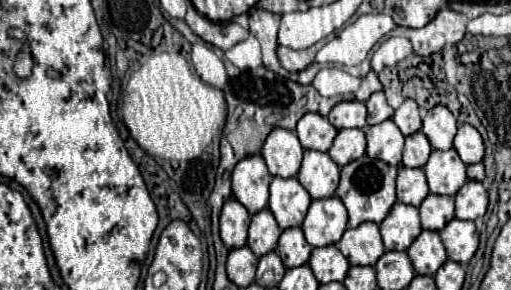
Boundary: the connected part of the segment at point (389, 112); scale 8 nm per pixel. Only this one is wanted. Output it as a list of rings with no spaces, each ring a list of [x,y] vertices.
[[[383,92],[373,94],[365,104],[367,104],[367,126],[381,124],[393,116],[393,108],[387,106]]]

